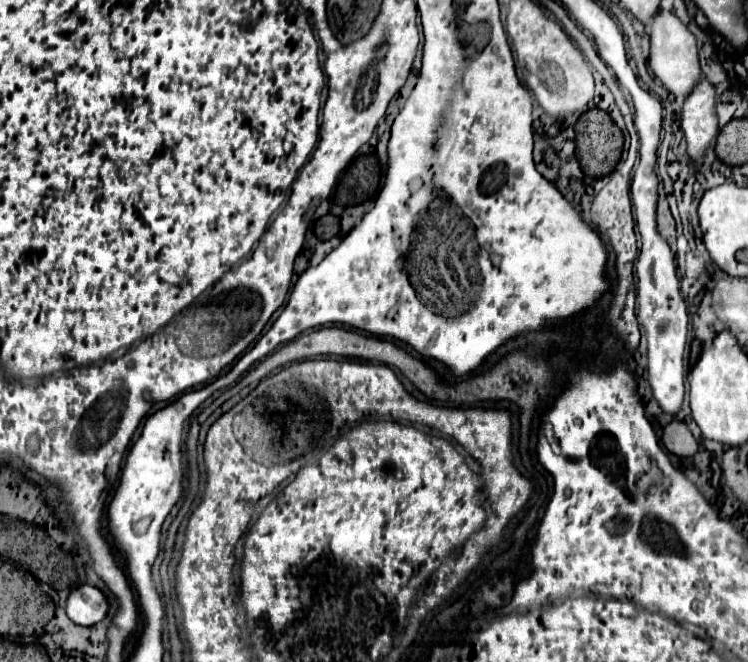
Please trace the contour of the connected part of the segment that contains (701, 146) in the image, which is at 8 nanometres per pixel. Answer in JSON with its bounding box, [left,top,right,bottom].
[681,81,719,163]

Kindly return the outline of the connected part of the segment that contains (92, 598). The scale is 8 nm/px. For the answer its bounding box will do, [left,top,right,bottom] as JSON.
[65,585,107,627]

